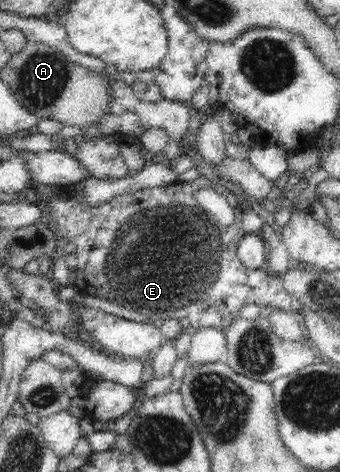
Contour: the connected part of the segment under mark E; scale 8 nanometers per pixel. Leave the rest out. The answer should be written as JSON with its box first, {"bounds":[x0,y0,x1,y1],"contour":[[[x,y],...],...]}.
{"bounds":[28,177,307,331],"contour":[[[198,177],[191,182],[174,183],[124,193],[124,195],[118,195],[112,200],[106,201],[101,207],[93,207],[80,203],[75,197],[67,194],[67,191],[65,191],[67,185],[62,185],[60,188],[58,185],[42,185],[32,181],[28,190],[32,199],[36,200],[37,203],[44,204],[46,220],[52,226],[53,233],[58,239],[61,239],[62,242],[72,242],[72,245],[76,246],[74,254],[76,255],[76,262],[79,264],[76,265],[76,270],[73,274],[73,284],[74,288],[81,294],[97,298],[106,298],[127,309],[147,314],[150,317],[155,316],[156,318],[160,318],[163,322],[170,319],[180,321],[185,318],[190,322],[191,330],[206,327],[224,331],[225,329],[228,329],[228,325],[232,320],[239,317],[239,311],[250,304],[256,304],[256,306],[259,306],[260,308],[271,306],[272,309],[283,312],[293,312],[295,314],[302,311],[302,309],[306,309],[307,307],[304,307],[299,299],[292,297],[286,292],[283,285],[283,279],[279,275],[262,270],[247,269],[240,260],[238,260],[238,257],[236,256],[236,247],[238,247],[238,242],[242,241],[242,237],[245,237],[247,234],[243,227],[240,227],[239,225],[233,227],[219,226],[219,224],[210,218],[209,215],[206,215],[204,209],[198,205],[198,202],[196,202],[196,199],[194,198],[194,193],[200,191],[200,189],[213,188],[220,190],[222,187],[223,184],[218,180],[209,180],[204,177]]]}

